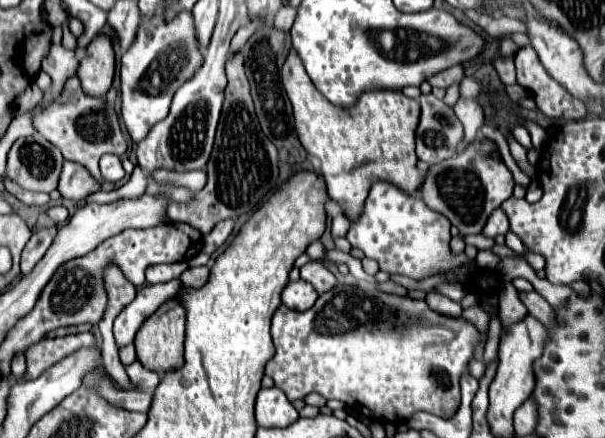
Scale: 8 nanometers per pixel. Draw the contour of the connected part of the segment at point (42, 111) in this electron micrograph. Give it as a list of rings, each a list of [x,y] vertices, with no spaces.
[[[75,75],[65,81],[65,87],[55,101],[39,105],[39,109],[33,113],[33,127],[41,137],[55,143],[65,159],[81,163],[99,185],[103,183],[103,177],[99,175],[101,155],[123,155],[127,151],[127,141],[121,133],[115,111],[109,109],[109,105],[103,99],[87,97]]]

